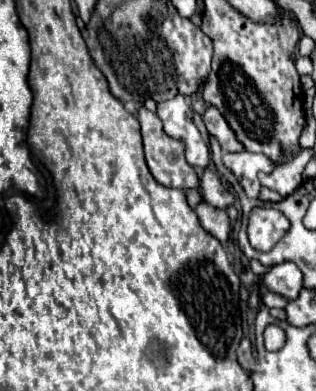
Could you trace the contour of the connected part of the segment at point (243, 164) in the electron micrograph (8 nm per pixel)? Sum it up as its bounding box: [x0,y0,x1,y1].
[222,151,276,197]

